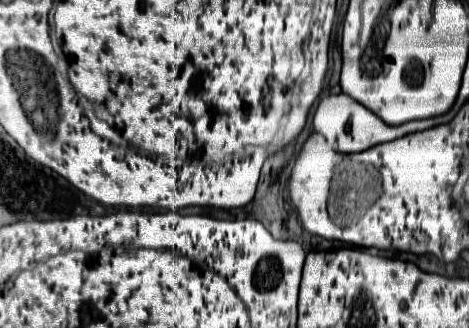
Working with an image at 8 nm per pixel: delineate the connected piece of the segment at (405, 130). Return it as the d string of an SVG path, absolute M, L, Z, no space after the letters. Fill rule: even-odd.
M336 94L336 96L324 96L320 100L320 104L314 112L314 126L316 126L318 132L322 132L326 136L328 142L334 142L334 146L338 146L338 152L350 154L350 152L368 150L368 148L372 148L376 144L382 144L382 142L402 138L410 132L420 132L424 128L430 128L430 118L412 120L412 122L406 122L406 124L400 124L400 126L388 126L374 112L370 112L368 108L364 108L356 100L348 98L346 94ZM348 124L350 124L350 130L346 130Z

